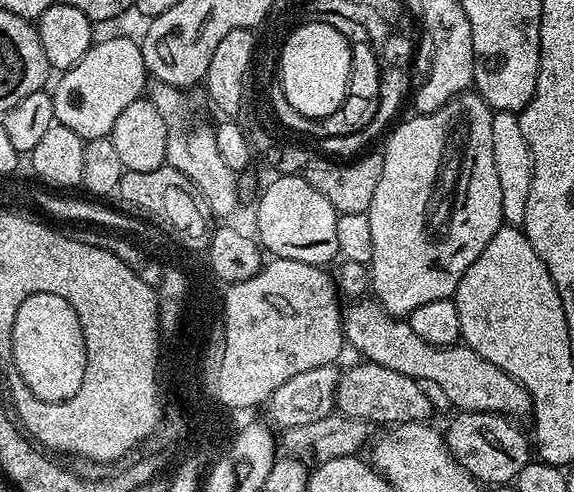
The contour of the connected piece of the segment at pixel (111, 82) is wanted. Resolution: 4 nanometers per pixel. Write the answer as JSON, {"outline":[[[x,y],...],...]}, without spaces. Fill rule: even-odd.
{"outline":[[[112,36],[109,40],[97,39],[73,68],[59,73],[58,79],[56,88],[51,89],[56,123],[70,126],[74,134],[87,142],[103,136],[111,137],[118,114],[122,114],[130,102],[145,95],[150,77],[139,43],[128,36]]]}

